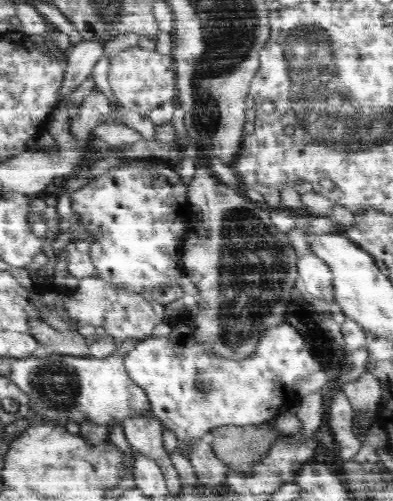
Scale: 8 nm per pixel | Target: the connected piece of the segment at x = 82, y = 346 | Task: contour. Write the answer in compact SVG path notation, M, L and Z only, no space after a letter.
M39 318L28 320L30 332L44 345L48 357L53 354L88 356L89 343L78 331L57 331Z

